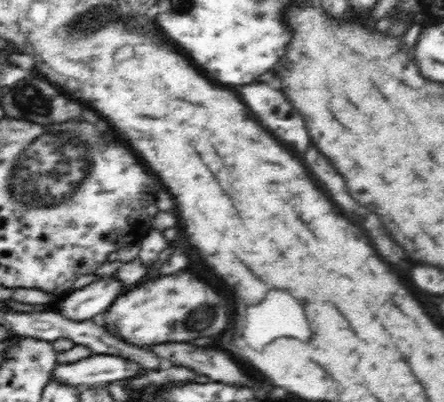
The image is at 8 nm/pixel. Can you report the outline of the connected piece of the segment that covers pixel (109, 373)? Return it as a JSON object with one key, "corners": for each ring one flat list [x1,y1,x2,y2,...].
{"corners":[[91,355,77,363,58,364,52,373,59,383,69,385,97,385,97,383,111,383,119,379,135,377,143,371,139,363,117,355]]}

